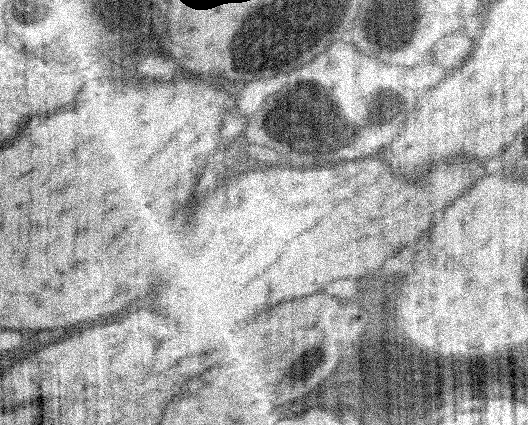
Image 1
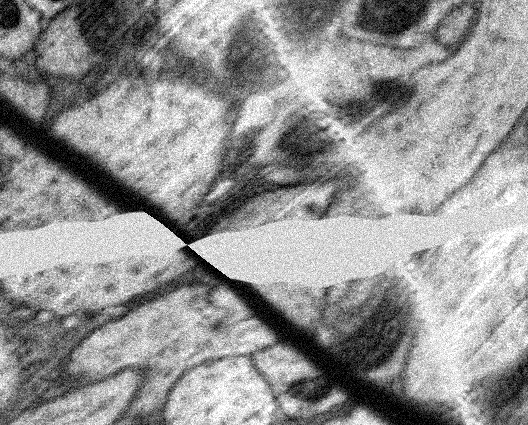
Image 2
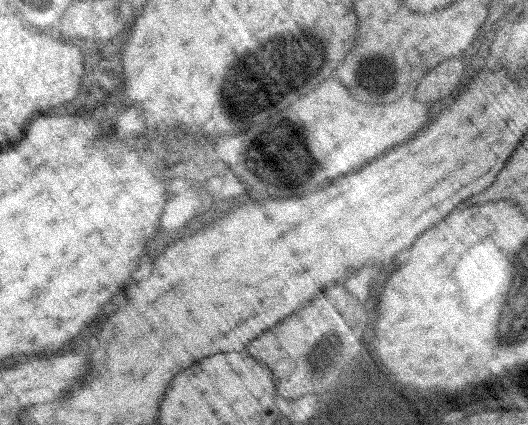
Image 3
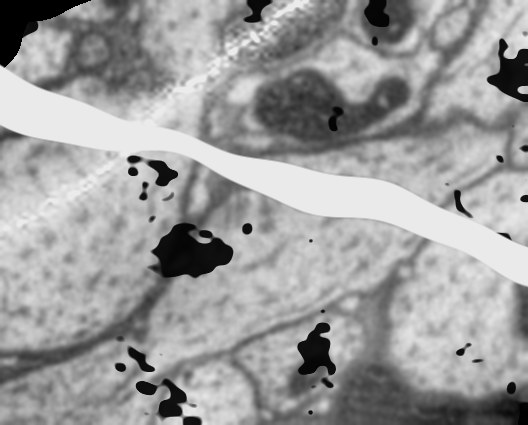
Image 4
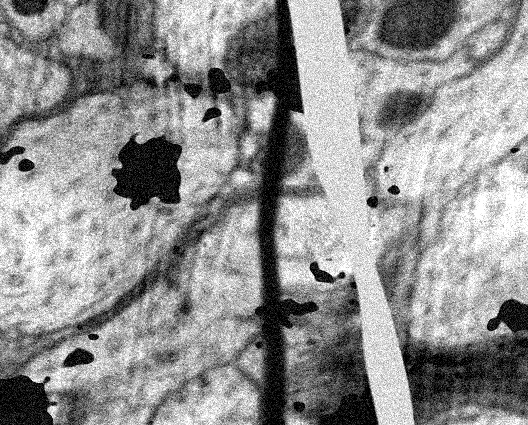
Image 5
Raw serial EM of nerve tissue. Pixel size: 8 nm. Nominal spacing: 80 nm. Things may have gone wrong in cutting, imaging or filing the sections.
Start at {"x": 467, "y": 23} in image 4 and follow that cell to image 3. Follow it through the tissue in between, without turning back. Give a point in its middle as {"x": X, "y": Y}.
{"x": 438, "y": 83}

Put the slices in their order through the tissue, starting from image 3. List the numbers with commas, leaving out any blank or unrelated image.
3, 4, 1, 5, 2

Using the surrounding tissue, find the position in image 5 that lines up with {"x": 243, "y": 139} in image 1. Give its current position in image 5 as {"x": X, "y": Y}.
{"x": 252, "y": 166}

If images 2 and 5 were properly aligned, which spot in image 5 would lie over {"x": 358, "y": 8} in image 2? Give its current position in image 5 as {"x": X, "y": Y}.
{"x": 386, "y": 14}

